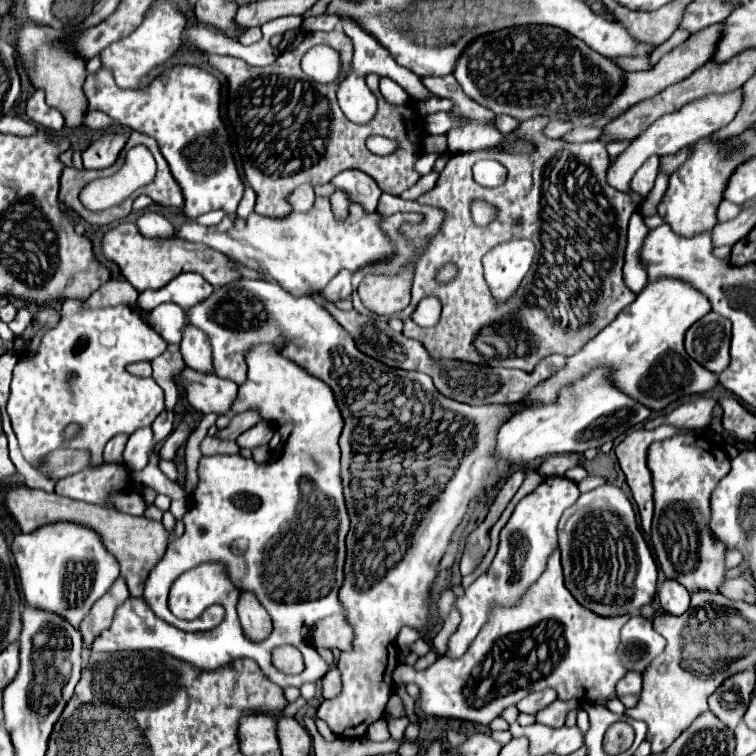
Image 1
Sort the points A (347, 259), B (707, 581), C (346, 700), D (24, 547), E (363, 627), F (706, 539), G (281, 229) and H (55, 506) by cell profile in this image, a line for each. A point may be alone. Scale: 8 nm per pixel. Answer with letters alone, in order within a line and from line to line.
A G
B F
C E
D
H

